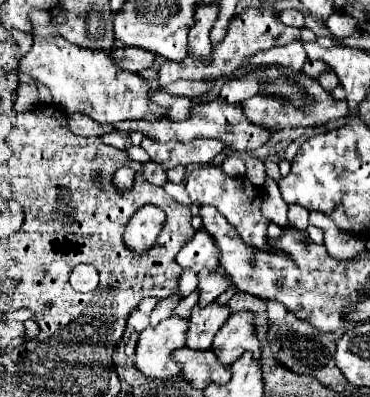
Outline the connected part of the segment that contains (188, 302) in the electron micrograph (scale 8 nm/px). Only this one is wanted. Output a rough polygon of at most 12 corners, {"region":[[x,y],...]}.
{"region":[[197,291],[181,299],[173,315],[189,317],[197,305]]}

